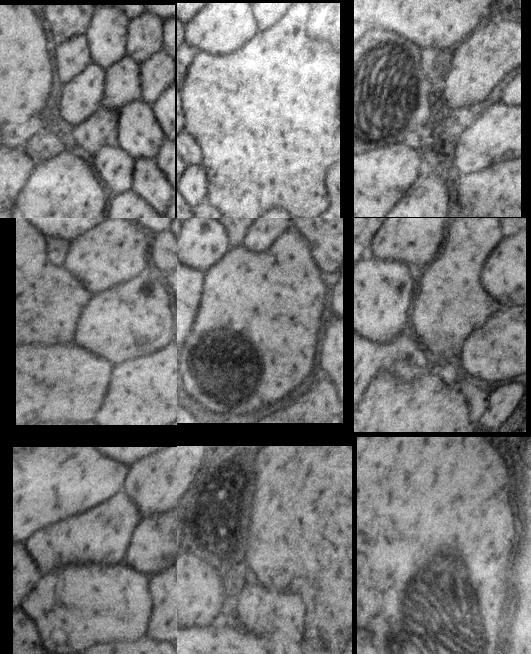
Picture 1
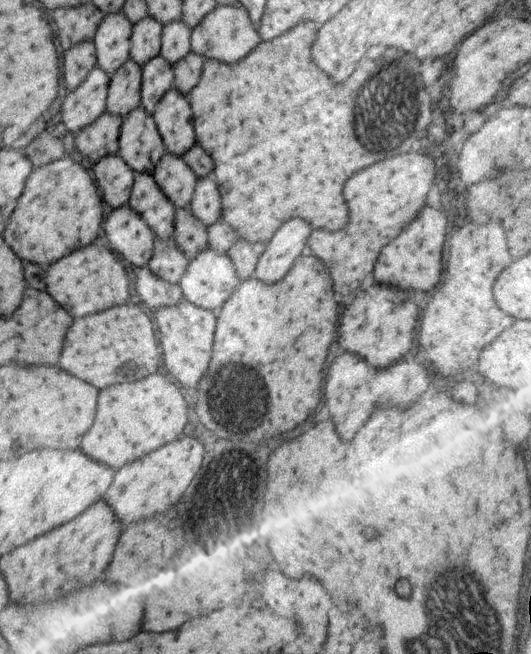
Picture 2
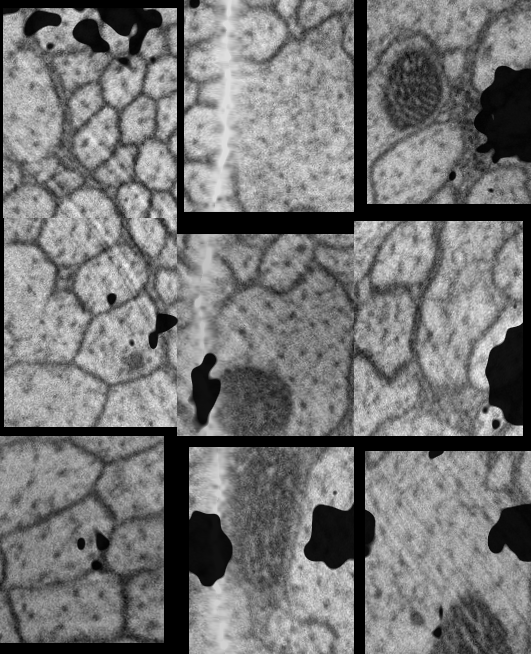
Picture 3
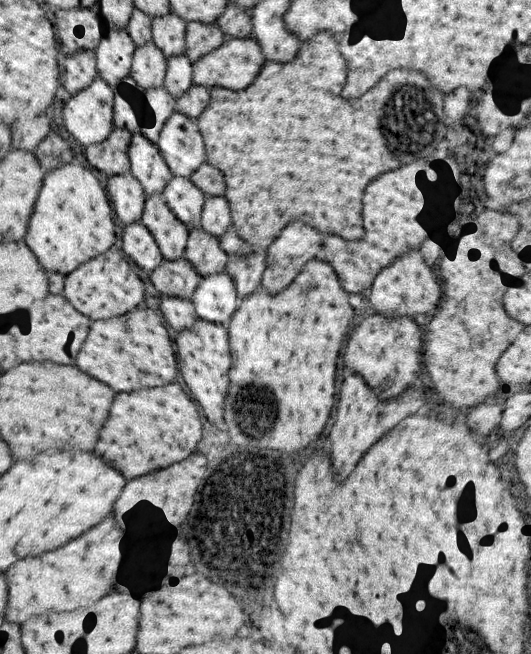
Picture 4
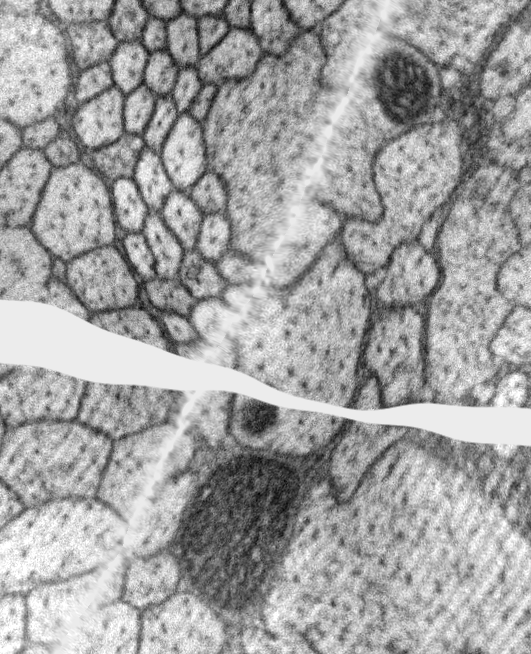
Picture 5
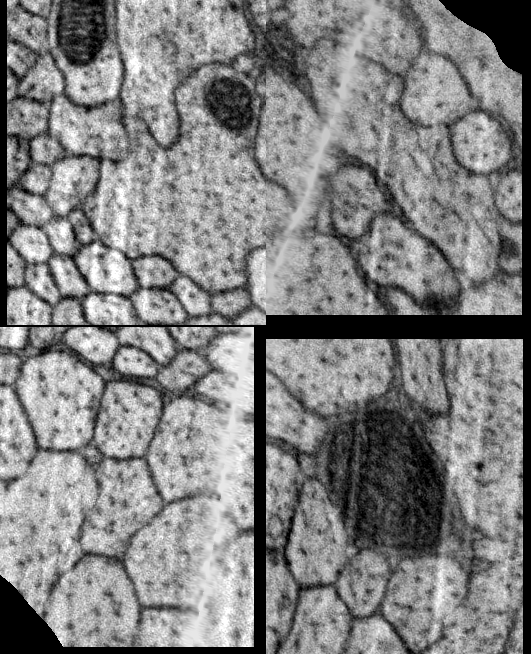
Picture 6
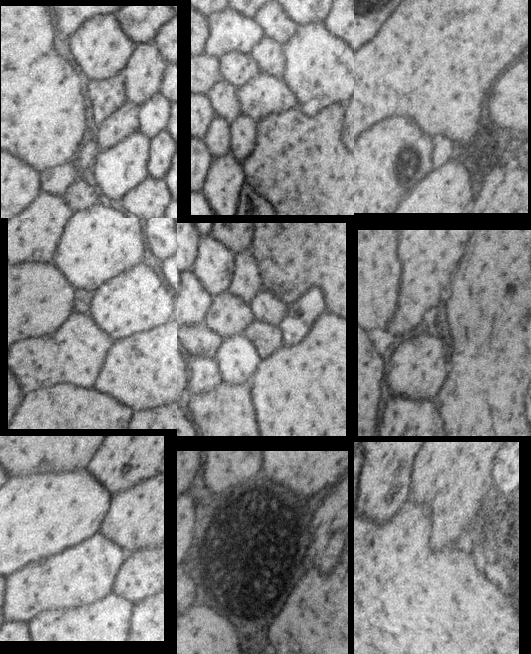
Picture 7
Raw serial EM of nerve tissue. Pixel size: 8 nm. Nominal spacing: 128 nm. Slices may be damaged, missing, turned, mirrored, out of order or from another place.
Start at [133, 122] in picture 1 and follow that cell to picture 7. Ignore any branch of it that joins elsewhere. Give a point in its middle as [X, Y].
[178, 238]

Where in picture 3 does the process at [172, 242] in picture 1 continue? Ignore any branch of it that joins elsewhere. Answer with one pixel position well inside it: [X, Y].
[169, 286]

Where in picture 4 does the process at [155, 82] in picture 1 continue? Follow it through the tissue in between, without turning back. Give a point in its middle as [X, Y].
[159, 104]

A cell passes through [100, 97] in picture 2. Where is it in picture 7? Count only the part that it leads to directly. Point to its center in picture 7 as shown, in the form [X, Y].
[117, 170]

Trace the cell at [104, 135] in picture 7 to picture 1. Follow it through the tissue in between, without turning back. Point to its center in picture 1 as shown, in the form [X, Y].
[73, 57]

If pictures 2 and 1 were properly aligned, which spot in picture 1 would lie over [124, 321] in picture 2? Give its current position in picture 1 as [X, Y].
[145, 299]

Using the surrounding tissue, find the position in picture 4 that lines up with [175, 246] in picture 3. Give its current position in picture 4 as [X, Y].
[169, 259]

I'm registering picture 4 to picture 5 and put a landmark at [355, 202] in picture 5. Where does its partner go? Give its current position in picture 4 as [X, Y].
[346, 234]

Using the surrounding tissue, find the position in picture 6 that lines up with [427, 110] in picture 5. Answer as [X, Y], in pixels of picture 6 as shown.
[246, 93]

